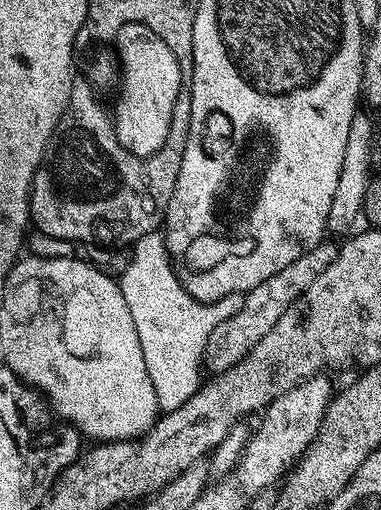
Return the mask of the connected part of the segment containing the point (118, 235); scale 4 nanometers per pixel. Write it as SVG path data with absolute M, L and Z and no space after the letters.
M74 80L71 87L71 95L67 103L63 115L59 115L55 131L49 140L49 146L45 149L43 159L39 163L39 167L35 171L35 179L31 183L31 191L29 192L29 219L34 230L47 234L59 240L72 241L74 243L112 243L117 247L129 247L133 242L140 239L148 233L156 233L162 228L165 220L165 212L171 203L171 191L175 191L175 179L179 179L179 167L183 167L183 151L187 147L187 135L191 127L191 95L188 88L183 87L179 91L179 99L175 99L175 111L171 119L171 129L167 131L167 143L163 143L163 147L155 155L150 157L140 157L139 155L131 155L131 151L127 151L117 141L117 137L113 134L113 122L110 114L103 106L99 105L93 98L94 90L88 80Z

